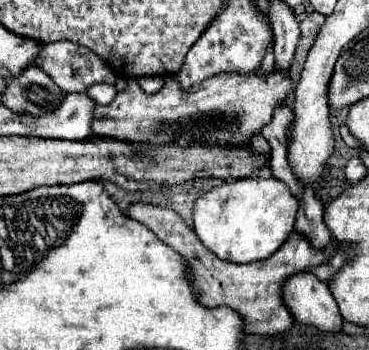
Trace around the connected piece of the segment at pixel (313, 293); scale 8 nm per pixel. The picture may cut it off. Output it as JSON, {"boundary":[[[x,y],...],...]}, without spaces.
{"boundary":[[[298,273],[286,281],[284,303],[300,323],[310,323],[322,331],[342,331],[344,319],[334,295],[312,273]]]}

